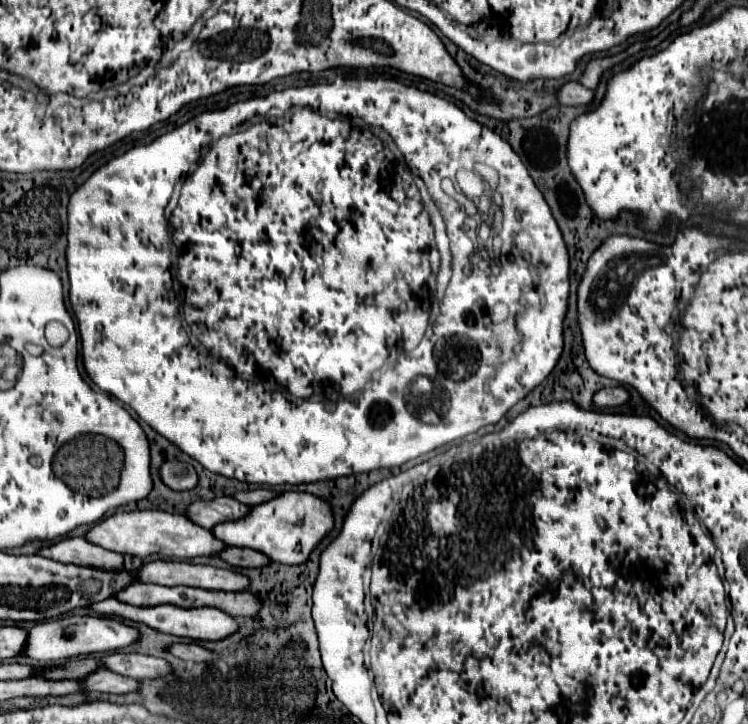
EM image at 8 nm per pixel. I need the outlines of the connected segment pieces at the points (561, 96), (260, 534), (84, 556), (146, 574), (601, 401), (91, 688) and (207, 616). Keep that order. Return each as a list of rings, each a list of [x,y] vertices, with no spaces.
[[[565,82],[559,90],[557,90],[557,102],[559,104],[567,104],[567,106],[581,106],[581,104],[589,104],[593,98],[593,90],[583,88],[577,82]]]
[[[285,492],[273,500],[251,506],[247,516],[243,516],[241,520],[217,524],[211,532],[215,538],[225,542],[225,546],[257,550],[265,554],[271,562],[301,564],[309,558],[311,550],[329,532],[329,528],[333,528],[333,514],[331,506],[325,500],[319,500],[311,494]]]
[[[63,538],[59,542],[39,548],[37,554],[63,562],[63,564],[93,566],[93,568],[103,568],[103,570],[117,570],[123,566],[121,554],[105,550],[95,544],[89,544],[83,538]]]
[[[155,560],[143,564],[143,568],[135,572],[135,580],[161,586],[197,586],[207,590],[245,590],[249,584],[245,576],[231,570],[175,560]]]
[[[615,386],[615,388],[603,388],[595,394],[595,404],[599,408],[611,408],[611,406],[621,406],[625,402],[629,402],[631,394],[623,388],[623,386]]]
[[[99,668],[93,672],[93,676],[81,678],[81,690],[83,692],[111,692],[111,694],[125,694],[139,688],[139,680],[119,676],[111,670]]]
[[[107,598],[103,602],[89,606],[89,608],[93,612],[97,612],[99,616],[121,616],[125,620],[147,624],[149,628],[153,628],[157,632],[173,634],[173,636],[181,636],[181,638],[191,638],[191,640],[219,640],[219,638],[233,634],[239,626],[239,622],[233,616],[229,616],[227,612],[217,610],[217,608],[179,608],[179,606],[171,606],[171,604],[161,604],[157,608],[155,606],[137,608],[137,606],[123,604],[117,598]]]

